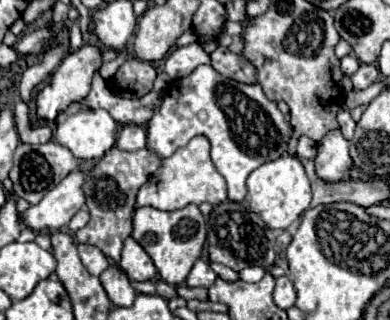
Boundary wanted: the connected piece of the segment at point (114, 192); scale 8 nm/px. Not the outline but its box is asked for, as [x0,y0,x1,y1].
[76,146,160,262]

